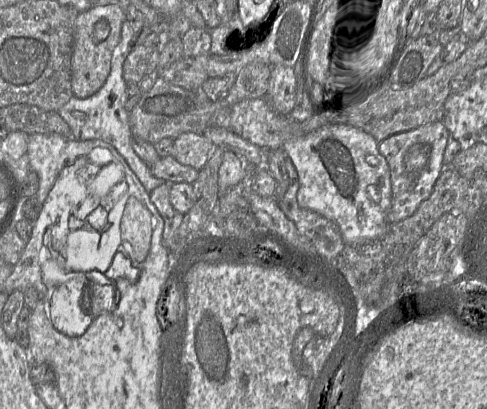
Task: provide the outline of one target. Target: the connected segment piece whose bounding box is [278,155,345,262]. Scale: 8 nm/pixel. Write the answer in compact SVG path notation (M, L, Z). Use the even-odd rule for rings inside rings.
M287 155L285 166L290 186L278 201L280 209L295 224L299 233L309 239L320 256L335 262L345 248L339 228L322 215L299 206L297 202L298 175Z

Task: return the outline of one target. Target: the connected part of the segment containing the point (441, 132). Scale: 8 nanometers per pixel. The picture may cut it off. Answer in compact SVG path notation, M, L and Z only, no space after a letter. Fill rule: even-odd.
M442 121L394 134L379 143L379 152L385 157L391 182L391 206L387 212L389 225L412 216L419 205L432 193L443 170L443 155L449 132Z

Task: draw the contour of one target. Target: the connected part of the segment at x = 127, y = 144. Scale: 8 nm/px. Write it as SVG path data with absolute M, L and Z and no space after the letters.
M125 21L121 29L120 42L112 54L111 71L103 86L88 98L81 99L73 95L65 105L57 110L57 113L69 125L74 139L81 141L101 140L112 145L124 158L145 190L150 193L164 181L156 178L151 173L150 166L145 164L133 150L131 146L132 133L129 123L129 112L125 109L127 83L123 76L123 64L133 47L133 38L134 31L129 21Z

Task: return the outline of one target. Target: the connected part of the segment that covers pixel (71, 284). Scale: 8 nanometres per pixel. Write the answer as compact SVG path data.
M72 278L56 287L53 292L50 318L53 326L60 332L82 335L95 319L88 301L85 279Z

